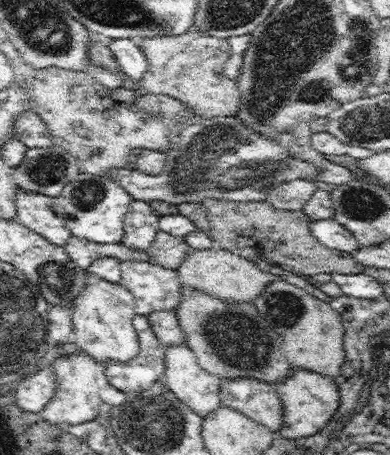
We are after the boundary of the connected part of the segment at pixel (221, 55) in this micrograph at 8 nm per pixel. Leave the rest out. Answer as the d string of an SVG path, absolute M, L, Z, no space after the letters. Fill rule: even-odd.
M185 30L181 34L141 37L139 48L146 60L142 80L134 84L140 95L166 95L195 106L203 118L229 118L237 110L239 92L236 81L224 73L230 47L227 39Z

